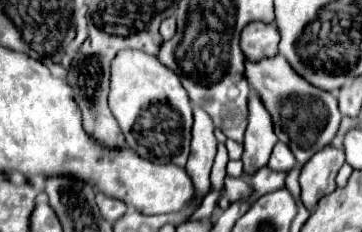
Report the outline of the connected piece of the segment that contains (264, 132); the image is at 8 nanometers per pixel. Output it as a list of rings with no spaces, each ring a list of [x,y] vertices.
[[[251,92],[249,96],[249,126],[245,132],[245,152],[243,152],[243,176],[257,172],[261,166],[269,162],[271,150],[277,144],[277,136],[273,132],[273,122],[261,98]]]

